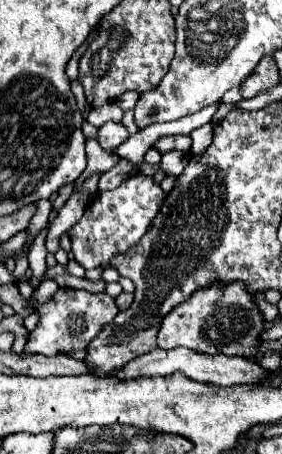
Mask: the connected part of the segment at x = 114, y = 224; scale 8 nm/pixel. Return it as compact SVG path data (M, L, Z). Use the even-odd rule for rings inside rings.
M142 173L132 175L114 191L94 195L90 205L86 207L84 217L68 231L76 261L84 269L94 269L100 265L108 265L116 255L128 253L148 231L150 223L158 215L158 209L162 209L162 201L166 199L166 195L168 193L160 183L154 181L154 177Z

